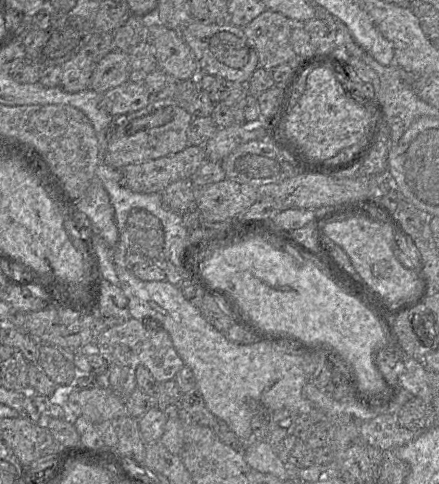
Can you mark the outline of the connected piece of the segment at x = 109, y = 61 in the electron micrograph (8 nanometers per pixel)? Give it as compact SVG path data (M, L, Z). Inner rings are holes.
M113 49L96 63L91 76L90 88L104 94L109 89L127 82L130 71L129 54Z

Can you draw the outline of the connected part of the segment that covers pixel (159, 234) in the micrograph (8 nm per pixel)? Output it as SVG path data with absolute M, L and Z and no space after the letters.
M140 208L131 210L114 250L116 266L125 266L127 254L144 255L151 260L161 258L164 230L160 220Z

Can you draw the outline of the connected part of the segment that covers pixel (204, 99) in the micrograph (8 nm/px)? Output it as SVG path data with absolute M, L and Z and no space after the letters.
M198 79L178 81L173 99L193 117L210 117L215 103L204 91Z

